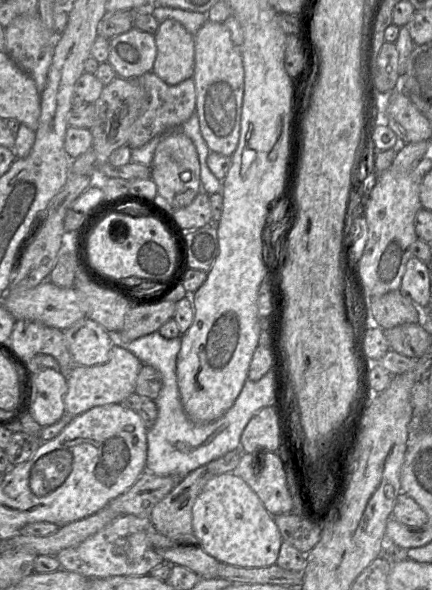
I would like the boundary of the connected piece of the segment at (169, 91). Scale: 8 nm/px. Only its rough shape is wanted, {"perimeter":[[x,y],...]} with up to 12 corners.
{"perimeter":[[152,71],[137,81],[149,105],[127,145],[142,147],[196,112],[192,78],[171,86]]}

